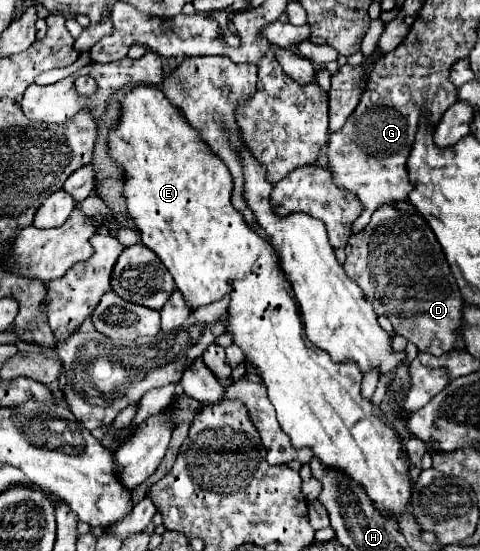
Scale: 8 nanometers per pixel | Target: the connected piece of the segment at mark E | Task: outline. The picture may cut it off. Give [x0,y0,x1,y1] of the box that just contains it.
[108,85,410,511]

